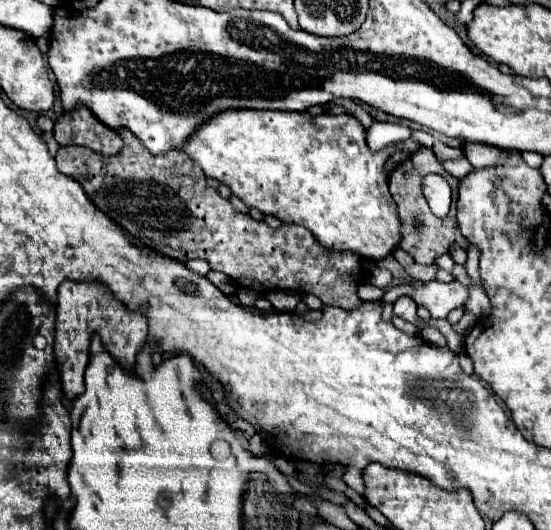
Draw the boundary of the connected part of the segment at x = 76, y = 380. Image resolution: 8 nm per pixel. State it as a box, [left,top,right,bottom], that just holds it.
[55,282,147,400]

